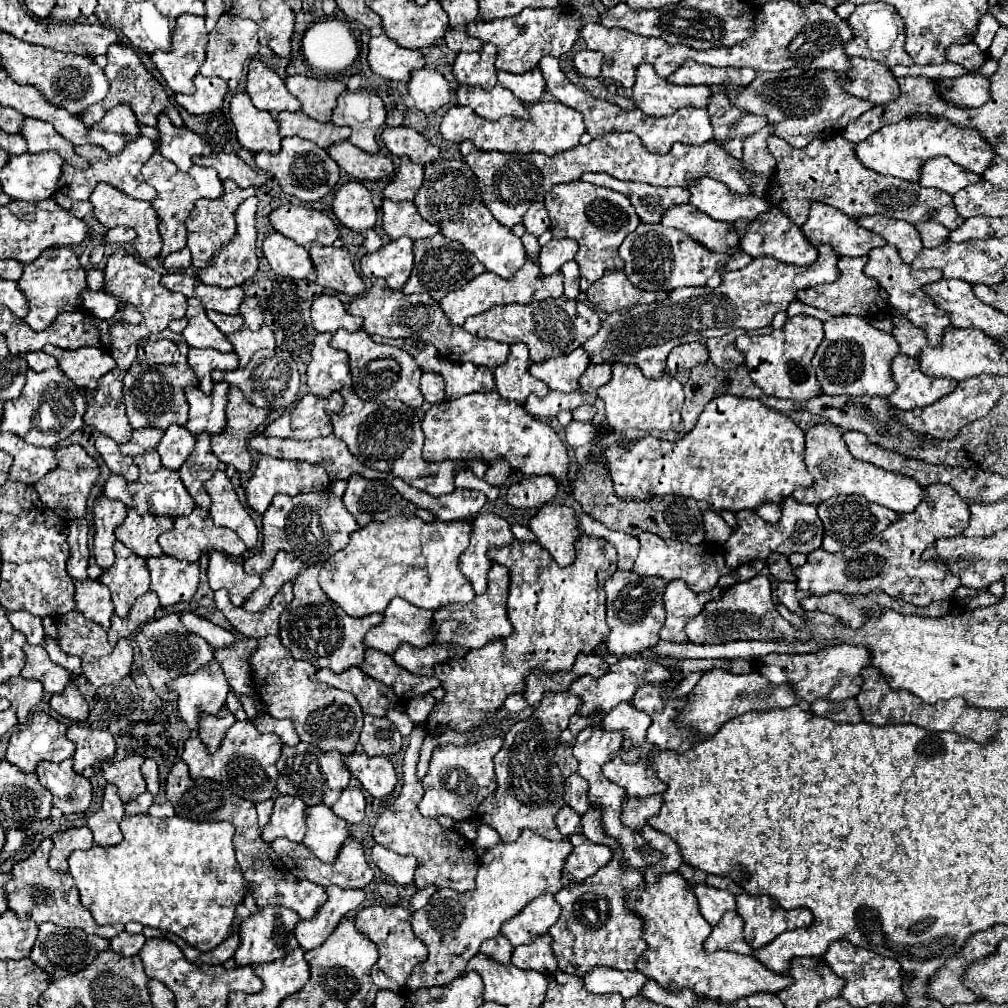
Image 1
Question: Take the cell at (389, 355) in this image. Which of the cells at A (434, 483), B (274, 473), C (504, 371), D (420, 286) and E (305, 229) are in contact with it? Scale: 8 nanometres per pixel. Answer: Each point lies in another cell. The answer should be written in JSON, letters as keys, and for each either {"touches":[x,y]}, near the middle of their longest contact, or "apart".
{"A":{"touches":[381,401]},"B":"apart","C":"apart","D":"apart","E":"apart"}

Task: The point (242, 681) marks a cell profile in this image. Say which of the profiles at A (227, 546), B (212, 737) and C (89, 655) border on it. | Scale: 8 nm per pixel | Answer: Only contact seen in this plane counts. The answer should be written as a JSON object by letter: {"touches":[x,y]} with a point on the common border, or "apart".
{"A":"apart","B":"apart","C":"apart"}

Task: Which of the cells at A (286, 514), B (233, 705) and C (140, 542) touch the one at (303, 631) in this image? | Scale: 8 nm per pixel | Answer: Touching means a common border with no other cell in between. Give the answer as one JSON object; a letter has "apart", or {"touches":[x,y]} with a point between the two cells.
{"A":{"touches":[314,563]},"B":"apart","C":"apart"}

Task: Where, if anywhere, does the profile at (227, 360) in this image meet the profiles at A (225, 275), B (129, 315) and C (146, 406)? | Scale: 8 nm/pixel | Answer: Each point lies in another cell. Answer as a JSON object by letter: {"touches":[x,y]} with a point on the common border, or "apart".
{"A":"apart","B":"apart","C":{"touches":[192,367]}}

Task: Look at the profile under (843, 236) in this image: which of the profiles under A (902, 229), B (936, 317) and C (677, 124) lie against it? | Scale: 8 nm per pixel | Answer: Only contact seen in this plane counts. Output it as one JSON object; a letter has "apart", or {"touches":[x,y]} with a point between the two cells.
{"A":{"touches":[870,230]},"B":{"touches":[874,247]},"C":"apart"}

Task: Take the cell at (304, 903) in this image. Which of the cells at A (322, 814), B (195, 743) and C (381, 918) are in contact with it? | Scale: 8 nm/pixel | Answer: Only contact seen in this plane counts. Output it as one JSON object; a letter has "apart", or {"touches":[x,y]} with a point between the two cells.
{"A":"apart","B":{"touches":[217,781]},"C":"apart"}

